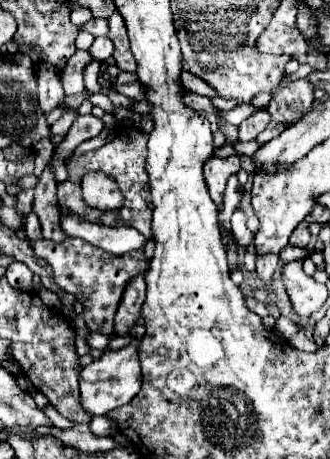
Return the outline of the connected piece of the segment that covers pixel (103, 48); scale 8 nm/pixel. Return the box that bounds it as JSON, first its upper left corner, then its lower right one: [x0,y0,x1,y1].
[90,36,112,62]

